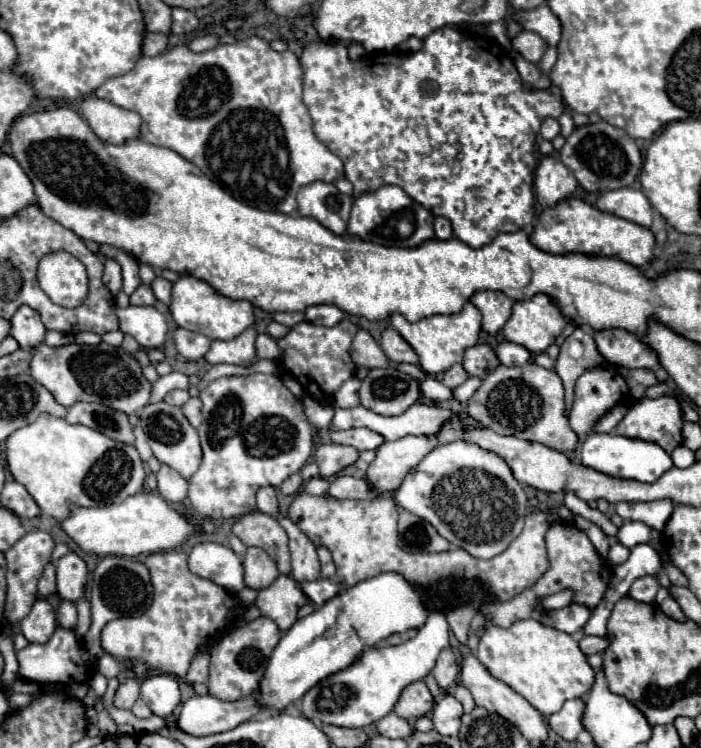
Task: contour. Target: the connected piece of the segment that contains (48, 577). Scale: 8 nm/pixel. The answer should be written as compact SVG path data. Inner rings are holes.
M47 564L45 566L45 572L43 572L41 580L39 580L39 596L47 598L47 596L51 596L55 592L57 592L55 590L55 566L53 564Z

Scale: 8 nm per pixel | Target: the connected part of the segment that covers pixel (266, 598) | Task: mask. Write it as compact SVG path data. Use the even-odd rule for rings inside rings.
M279 576L271 586L259 590L255 606L263 616L275 620L281 632L287 632L297 620L297 610L307 602L307 596L291 576Z

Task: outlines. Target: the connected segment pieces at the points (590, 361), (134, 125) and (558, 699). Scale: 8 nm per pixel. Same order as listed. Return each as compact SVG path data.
M577 326L577 330L571 336L567 336L565 342L561 344L561 352L555 366L555 372L563 380L563 388L565 388L565 416L569 414L569 408L573 404L575 380L585 370L595 366L609 366L609 364L597 352L593 336Z
M89 96L81 102L81 112L93 132L109 144L125 144L127 140L139 138L143 120L137 112L119 108L95 96Z
M537 618L517 620L509 628L487 626L479 640L477 658L495 678L509 684L543 716L559 712L565 700L583 698L595 680L595 670L587 664L573 636L545 626Z

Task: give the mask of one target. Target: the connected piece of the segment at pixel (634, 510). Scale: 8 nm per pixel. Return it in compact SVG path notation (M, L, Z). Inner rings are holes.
M655 500L655 502L619 502L615 504L617 514L623 520L639 520L649 524L655 530L663 530L675 508L673 500Z

